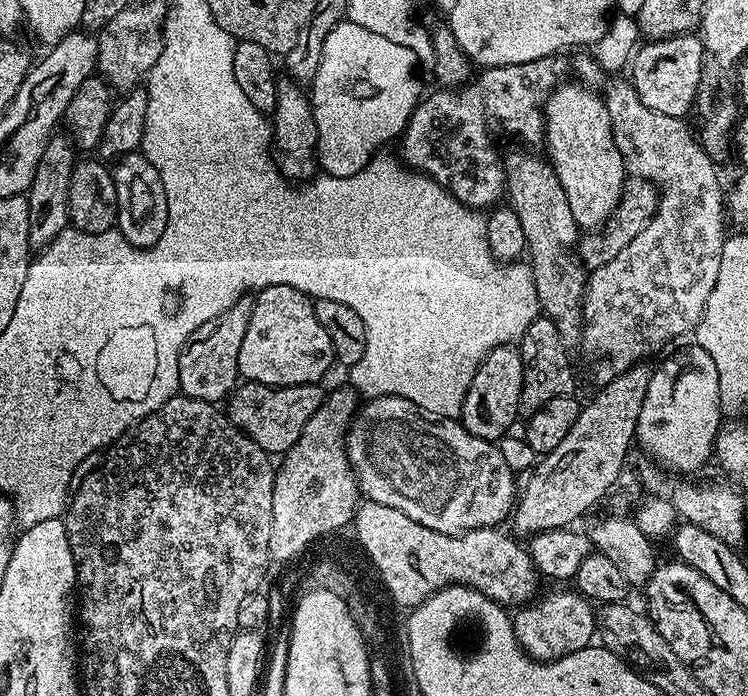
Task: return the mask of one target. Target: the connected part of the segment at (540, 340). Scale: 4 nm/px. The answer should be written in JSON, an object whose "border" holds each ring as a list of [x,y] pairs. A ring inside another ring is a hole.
{"border":[[[541,314],[534,322],[530,322],[530,326],[526,326],[526,334],[518,341],[518,347],[522,358],[521,413],[537,412],[546,406],[546,402],[554,402],[554,398],[570,396],[577,391],[572,360],[568,357],[569,345],[562,334],[558,334],[558,326],[548,316]]]}

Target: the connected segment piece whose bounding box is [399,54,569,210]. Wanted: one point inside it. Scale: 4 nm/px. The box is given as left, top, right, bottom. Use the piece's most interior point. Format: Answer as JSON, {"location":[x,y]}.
{"location":[447,138]}

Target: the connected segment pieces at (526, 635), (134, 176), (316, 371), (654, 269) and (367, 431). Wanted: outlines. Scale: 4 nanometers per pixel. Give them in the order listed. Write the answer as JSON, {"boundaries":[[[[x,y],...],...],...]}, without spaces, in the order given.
{"boundaries":[[[[556,586],[553,592],[537,595],[531,604],[525,604],[515,613],[513,624],[520,649],[532,660],[547,662],[561,660],[564,656],[574,654],[578,650],[589,647],[597,639],[597,609],[591,600],[581,596],[579,592],[568,586]]],[[[134,151],[119,157],[111,173],[118,194],[116,228],[135,248],[152,248],[162,238],[168,221],[166,190],[158,170],[139,151]]],[[[285,284],[255,293],[250,326],[246,326],[246,338],[242,338],[242,350],[238,354],[240,376],[245,381],[270,384],[274,388],[315,384],[323,381],[333,364],[330,334],[322,330],[309,296]]],[[[616,78],[612,85],[607,85],[608,92],[603,93],[604,105],[606,110],[610,110],[610,126],[614,134],[614,146],[618,150],[618,154],[622,154],[624,166],[627,175],[632,178],[648,180],[651,184],[656,185],[659,192],[659,200],[656,206],[656,213],[652,221],[646,226],[646,230],[642,230],[642,234],[638,234],[638,238],[634,238],[630,242],[630,246],[626,246],[618,253],[616,257],[609,262],[604,268],[591,269],[590,275],[587,277],[584,286],[584,326],[582,329],[582,345],[584,344],[584,352],[588,355],[588,364],[592,367],[592,376],[597,380],[597,385],[603,386],[608,384],[614,378],[618,378],[626,370],[630,370],[635,364],[647,361],[651,352],[656,352],[659,348],[664,348],[668,344],[671,336],[684,336],[693,331],[696,325],[700,323],[702,314],[706,310],[706,304],[710,298],[710,294],[714,294],[714,282],[718,282],[718,266],[722,266],[722,246],[726,239],[726,231],[724,232],[724,212],[726,216],[726,192],[720,189],[720,180],[716,177],[718,172],[717,165],[712,163],[709,156],[704,153],[704,147],[700,145],[699,139],[690,129],[684,125],[685,121],[678,116],[667,116],[666,114],[658,114],[654,110],[650,110],[650,106],[646,106],[642,102],[642,98],[638,98],[636,88],[632,84],[631,79]]],[[[378,396],[357,411],[348,429],[346,447],[352,472],[360,483],[361,493],[382,506],[402,510],[406,518],[430,526],[442,534],[460,536],[470,530],[495,528],[513,515],[518,499],[518,480],[499,447],[491,440],[470,434],[456,418],[429,418],[406,398]]]]}

